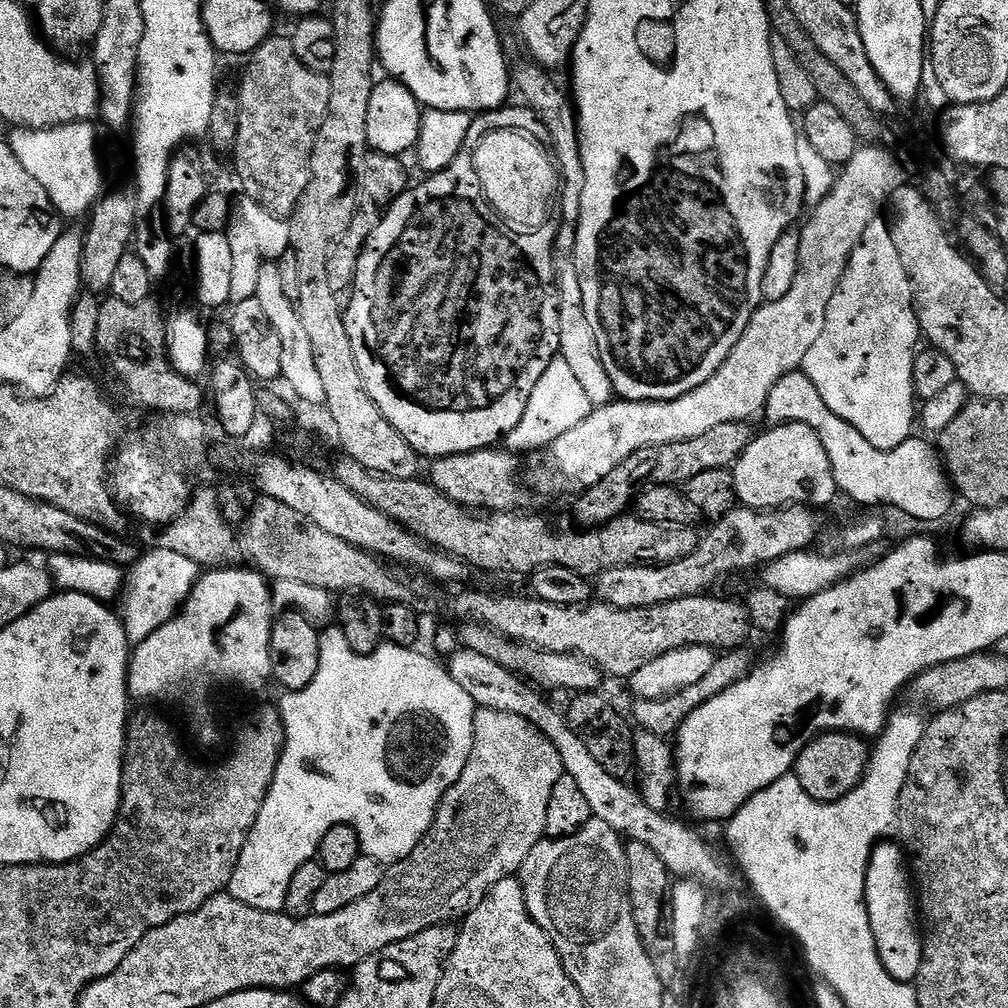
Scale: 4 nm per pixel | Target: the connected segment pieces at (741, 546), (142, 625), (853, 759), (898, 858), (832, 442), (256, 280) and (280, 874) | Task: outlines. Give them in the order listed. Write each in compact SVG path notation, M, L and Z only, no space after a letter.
M737 506L730 510L722 519L711 525L712 529L701 535L700 545L686 558L669 564L655 566L633 566L630 568L615 568L606 570L602 575L595 577L594 596L601 604L608 604L611 608L649 608L655 604L674 602L683 596L698 596L707 593L719 580L727 578L731 572L740 572L743 568L763 569L773 564L778 558L786 554L803 552L811 549L820 532L820 520L817 513L808 506L789 506L787 508L773 508L771 510L757 510Z
M159 546L153 548L153 552L145 551L140 559L127 569L122 593L124 605L118 608L124 630L133 645L141 644L146 638L150 638L154 630L158 630L176 615L202 575L200 565L190 562L190 558L183 554L174 554L174 550Z
M825 732L811 740L798 754L794 775L802 782L802 790L823 804L846 798L860 785L870 763L870 748L861 737L850 732Z
M880 842L872 849L872 857L868 863L866 874L866 890L864 901L868 907L870 918L870 930L874 934L876 949L880 955L882 966L895 980L901 980L904 984L912 984L918 974L918 966L922 966L922 950L924 941L922 939L922 928L918 923L918 900L914 895L914 880L910 875L910 864L906 859L906 852L899 843Z
M803 370L786 374L774 386L774 390L770 390L770 398L764 404L763 415L768 416L767 423L772 426L778 424L810 426L814 430L814 434L818 434L818 438L822 438L822 446L826 446L826 454L830 454L830 466L834 470L837 489L843 495L845 492L854 503L885 504L886 507L897 508L898 511L905 512L910 519L921 520L924 524L932 524L935 520L944 520L951 514L952 496L954 500L952 481L948 479L944 461L933 445L931 448L926 441L913 438L902 442L902 446L898 446L894 450L877 450L874 446L870 446L870 442L866 442L866 438L862 438L862 434L858 434L858 430L854 430L854 426L850 426L850 422L838 418L838 414L834 414L834 410L830 410L830 406L826 406L826 402L822 402L822 394L818 394L818 386L814 386L814 382L810 382L810 378Z
M243 199L231 207L229 222L226 226L226 237L229 242L232 268L231 292L229 299L236 303L253 299L256 291L261 287L260 270L262 258L277 261L288 249L288 225L281 217L268 212L260 204L250 199Z
M328 626L320 632L318 674L314 674L314 682L310 682L306 690L284 692L281 695L280 704L278 703L280 717L284 719L284 749L280 755L278 770L274 774L274 782L270 786L266 802L238 858L234 878L230 878L228 883L227 895L238 898L238 902L246 902L246 906L254 906L254 910L283 912L286 890L290 887L290 878L294 878L298 866L302 866L307 860L317 859L322 838L326 838L326 830L339 824L349 824L360 836L361 853L378 861L382 866L391 866L397 860L404 860L412 853L414 846L418 846L418 842L430 830L440 805L440 799L447 794L450 786L454 786L454 782L458 782L462 770L466 770L466 762L474 746L474 718L477 706L470 698L470 694L466 694L466 690L462 690L458 682L454 682L447 667L439 659L436 660L423 656L416 648L403 648L387 642L381 644L380 648L371 652L369 656L363 656L353 650L350 642L346 642L346 634L342 634L339 626Z

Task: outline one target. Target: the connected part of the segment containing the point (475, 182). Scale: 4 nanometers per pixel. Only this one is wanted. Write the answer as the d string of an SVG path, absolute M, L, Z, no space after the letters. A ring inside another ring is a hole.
M505 106L495 108L492 112L479 113L473 119L470 131L466 133L466 141L463 142L462 150L458 152L458 158L454 158L452 165L441 172L431 173L427 178L424 178L424 181L417 188L402 193L396 201L393 199L389 203L387 211L383 216L379 217L378 224L380 225L373 230L368 245L361 250L360 257L356 260L356 277L352 280L352 297L349 298L348 304L346 300L346 307L343 309L344 325L350 340L350 350L354 352L354 362L358 362L358 370L362 374L362 382L366 386L370 398L374 398L378 410L382 410L382 414L394 426L394 430L398 430L398 434L402 434L402 438L406 438L406 442L410 447L424 458L457 456L463 452L478 452L481 448L491 448L499 445L504 437L510 434L510 430L514 430L514 426L518 426L518 422L522 422L522 414L526 414L526 402L530 402L530 394L534 394L534 386L538 386L538 378L542 378L542 374L546 374L546 366L550 366L550 362L557 359L557 353L560 350L560 305L557 293L554 291L555 244L560 227L560 220L556 215L558 208L554 201L554 197L558 192L557 165L553 161L544 160L543 153L535 148L534 142L523 140L523 137L512 136L512 133L492 134L492 132L488 132L488 128L504 128L504 124L520 124L520 120L524 120L524 116L532 116L532 128L543 126L534 110L527 106L512 107Z

